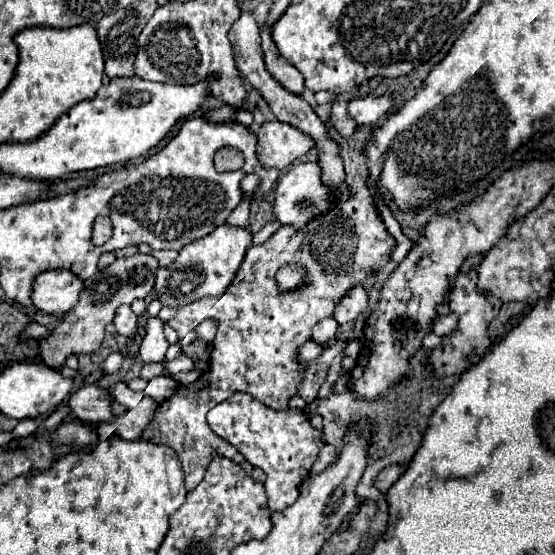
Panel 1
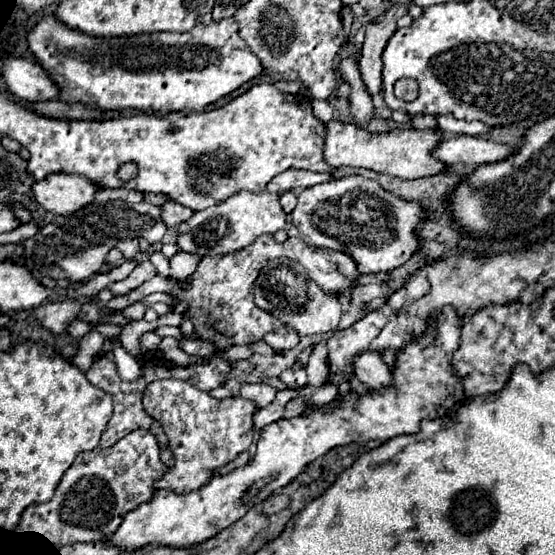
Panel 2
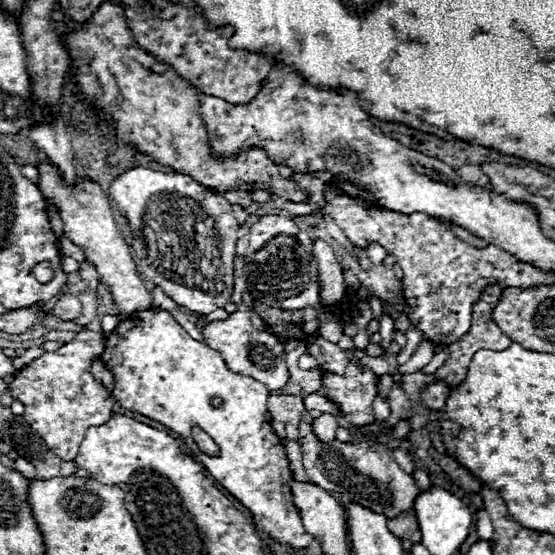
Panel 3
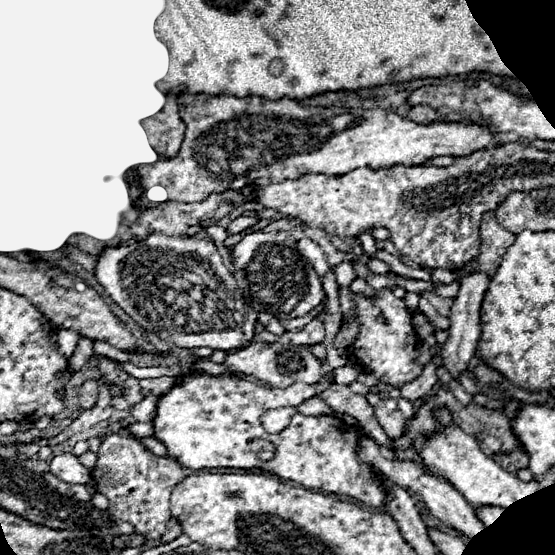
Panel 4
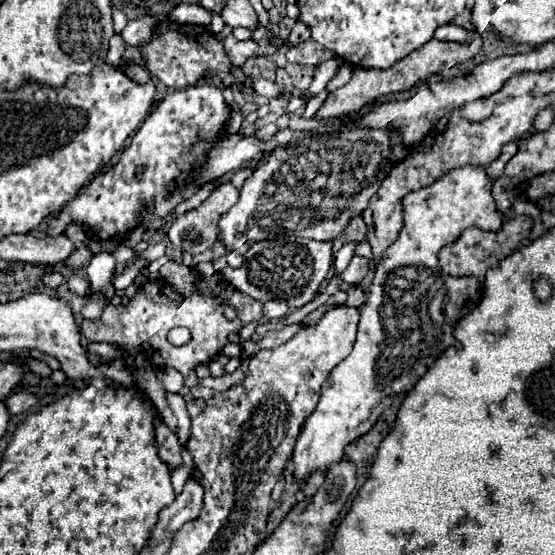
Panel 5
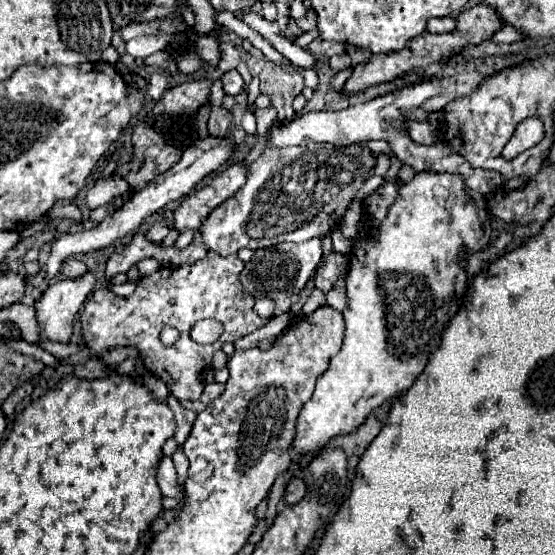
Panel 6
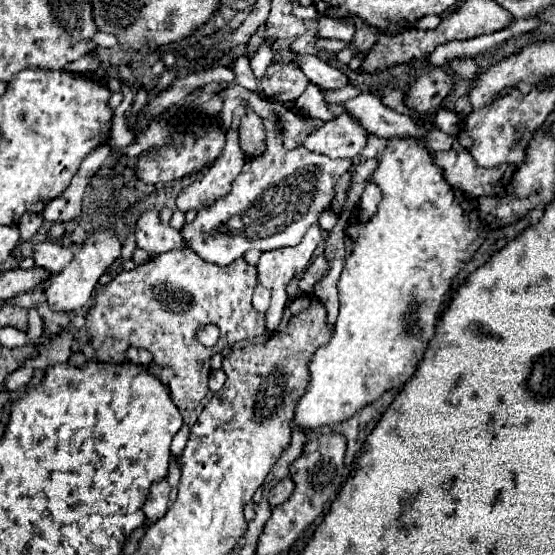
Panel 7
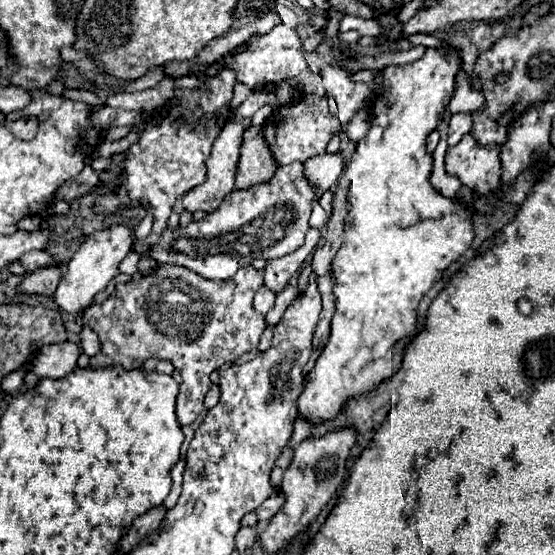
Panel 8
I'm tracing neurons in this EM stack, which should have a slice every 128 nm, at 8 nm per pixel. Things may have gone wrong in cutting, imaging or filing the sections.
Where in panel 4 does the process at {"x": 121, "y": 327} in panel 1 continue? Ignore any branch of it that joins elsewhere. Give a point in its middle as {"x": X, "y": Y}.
{"x": 394, "y": 421}

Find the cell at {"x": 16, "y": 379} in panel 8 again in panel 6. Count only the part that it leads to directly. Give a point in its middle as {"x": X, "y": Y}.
{"x": 210, "y": 153}

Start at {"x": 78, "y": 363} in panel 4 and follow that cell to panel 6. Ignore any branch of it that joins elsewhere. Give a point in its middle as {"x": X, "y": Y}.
{"x": 338, "y": 63}

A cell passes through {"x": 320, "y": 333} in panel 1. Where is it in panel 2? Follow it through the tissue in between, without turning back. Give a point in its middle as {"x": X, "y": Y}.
{"x": 284, "y": 339}

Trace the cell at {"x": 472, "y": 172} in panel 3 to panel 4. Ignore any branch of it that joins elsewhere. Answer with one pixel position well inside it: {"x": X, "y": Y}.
{"x": 421, "y": 114}

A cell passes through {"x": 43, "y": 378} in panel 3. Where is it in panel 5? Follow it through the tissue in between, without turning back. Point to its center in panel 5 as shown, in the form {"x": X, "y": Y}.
{"x": 180, "y": 60}

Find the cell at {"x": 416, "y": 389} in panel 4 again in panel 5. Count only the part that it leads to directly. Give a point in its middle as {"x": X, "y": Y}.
{"x": 95, "y": 307}

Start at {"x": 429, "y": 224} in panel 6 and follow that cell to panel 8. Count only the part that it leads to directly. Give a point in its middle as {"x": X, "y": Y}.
{"x": 379, "y": 267}

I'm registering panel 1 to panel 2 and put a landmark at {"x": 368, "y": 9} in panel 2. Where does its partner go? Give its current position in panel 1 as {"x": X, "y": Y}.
{"x": 254, "y": 2}

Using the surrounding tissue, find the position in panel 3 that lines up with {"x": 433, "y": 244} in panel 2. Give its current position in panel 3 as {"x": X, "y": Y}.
{"x": 166, "y": 164}

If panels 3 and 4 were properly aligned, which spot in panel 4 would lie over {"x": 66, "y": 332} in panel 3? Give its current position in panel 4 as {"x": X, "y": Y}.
{"x": 109, "y": 417}

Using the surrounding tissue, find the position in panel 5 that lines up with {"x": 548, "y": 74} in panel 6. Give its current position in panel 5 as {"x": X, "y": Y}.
{"x": 553, "y": 69}

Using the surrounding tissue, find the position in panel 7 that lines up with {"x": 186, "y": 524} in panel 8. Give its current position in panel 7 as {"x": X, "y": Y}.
{"x": 183, "y": 514}

